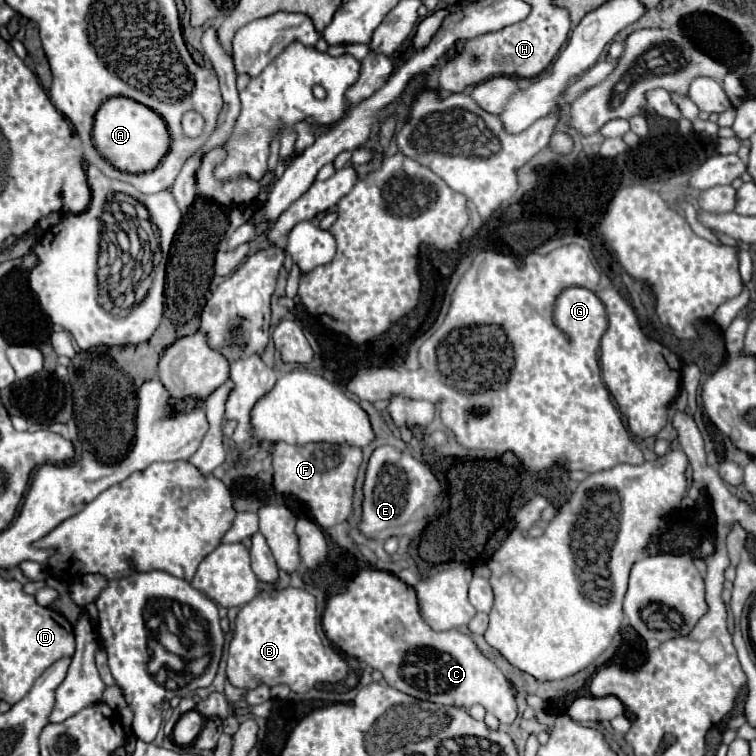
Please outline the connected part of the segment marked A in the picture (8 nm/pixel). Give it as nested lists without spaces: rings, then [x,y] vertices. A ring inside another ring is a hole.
[[[113,97],[95,113],[93,145],[103,158],[125,173],[145,173],[159,165],[169,147],[169,133],[163,119],[149,107],[131,99]]]

